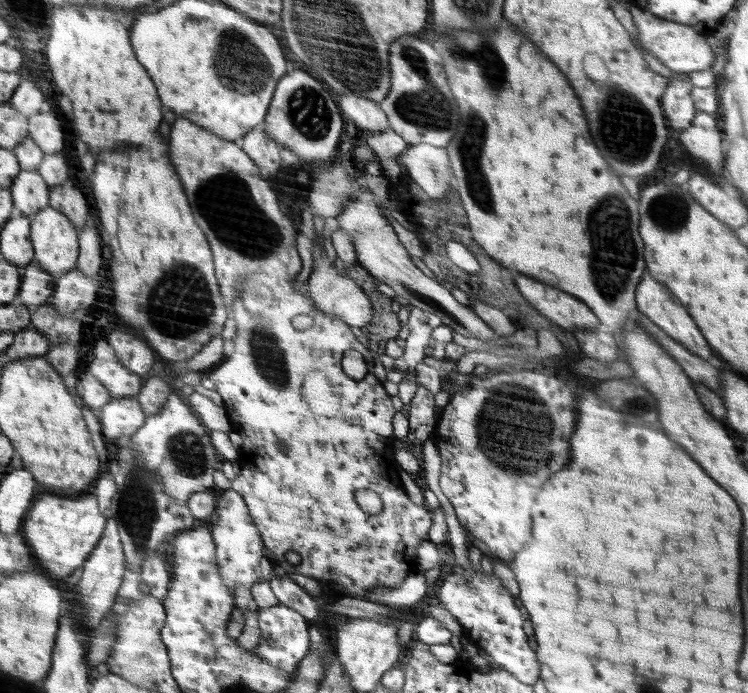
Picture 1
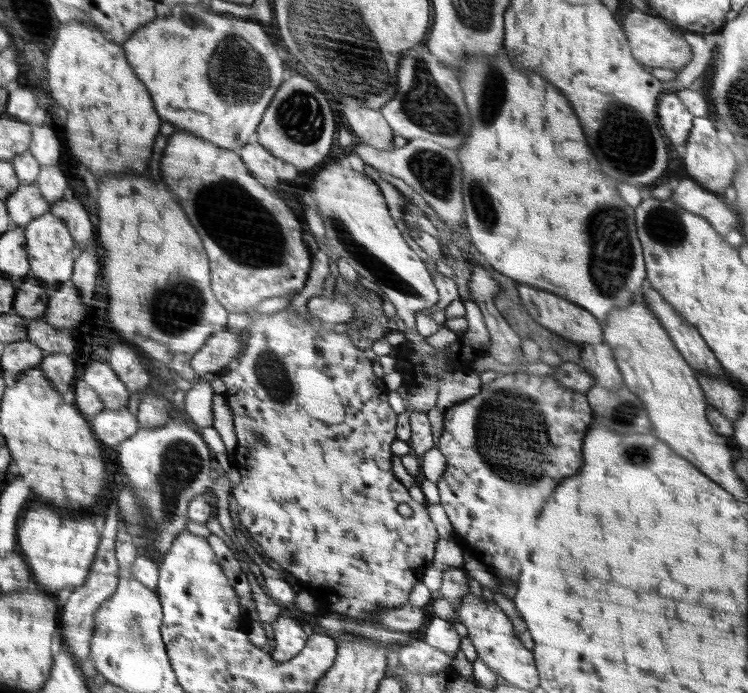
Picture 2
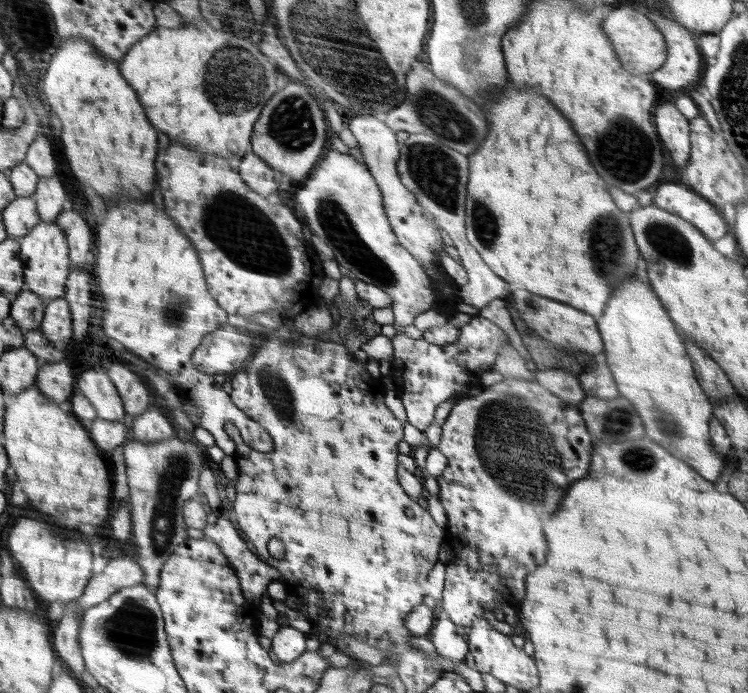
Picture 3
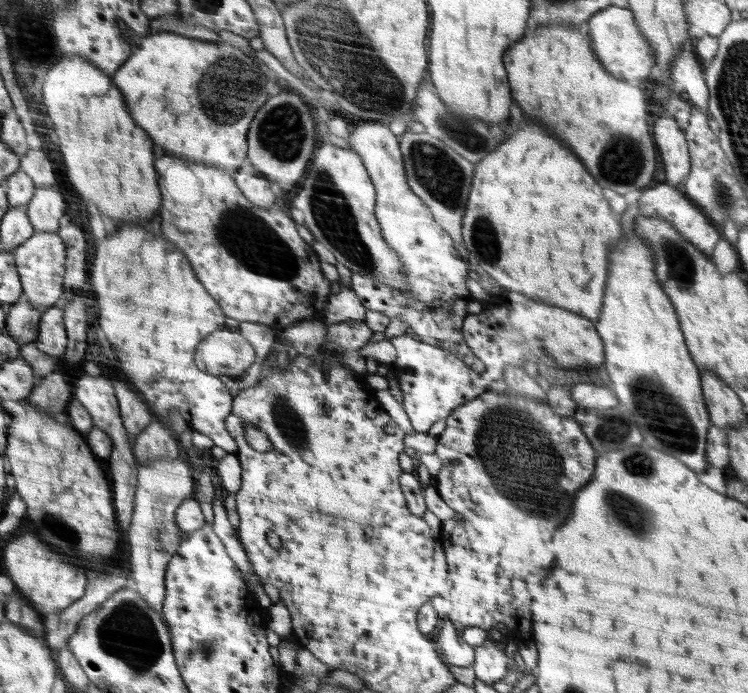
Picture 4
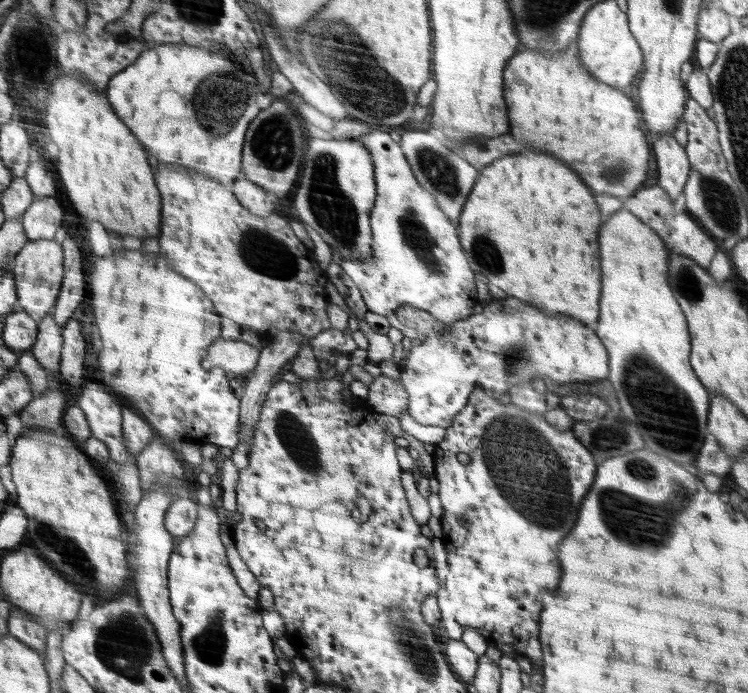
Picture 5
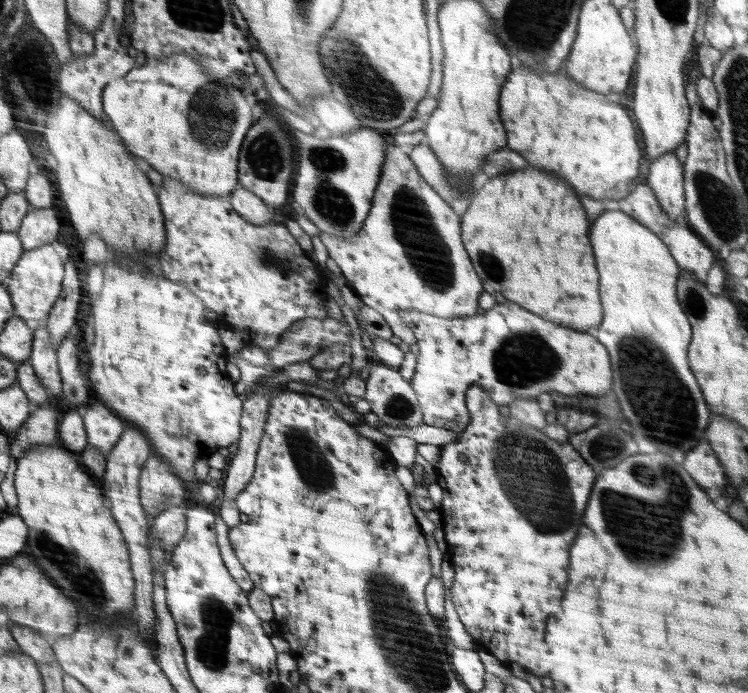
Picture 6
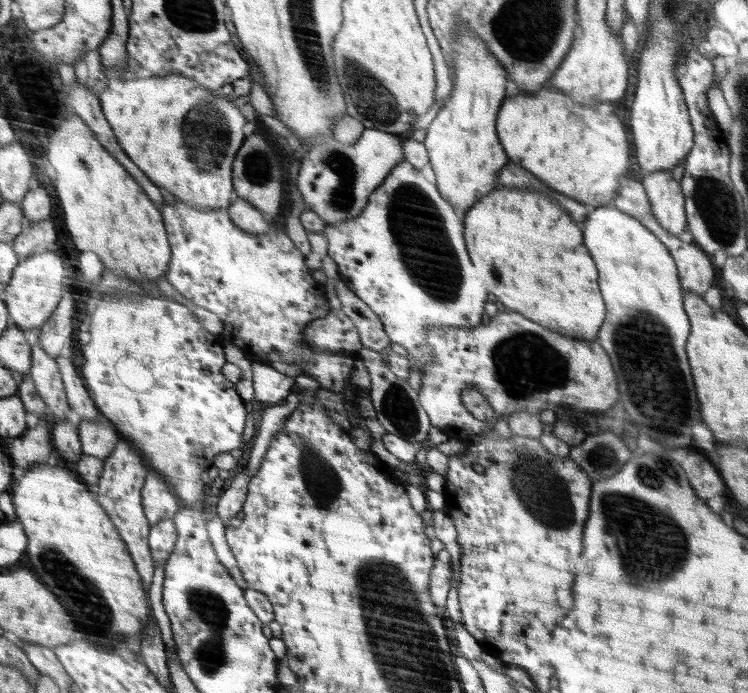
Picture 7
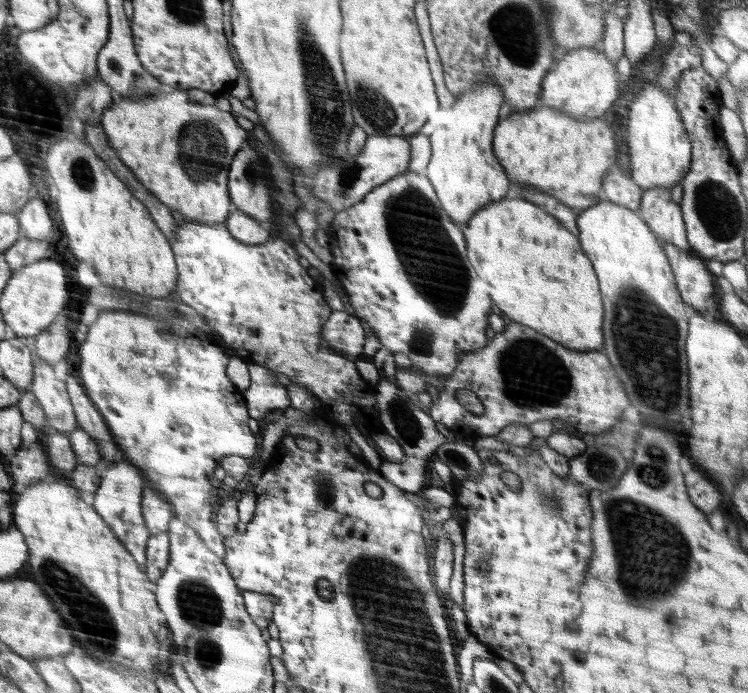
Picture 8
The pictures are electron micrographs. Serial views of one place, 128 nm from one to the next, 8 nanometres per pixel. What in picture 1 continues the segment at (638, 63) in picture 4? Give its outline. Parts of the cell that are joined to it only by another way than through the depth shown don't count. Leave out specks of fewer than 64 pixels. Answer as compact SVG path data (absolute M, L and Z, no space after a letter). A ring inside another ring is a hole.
M632 5L630 12L634 18L639 45L658 58L674 74L702 71L712 66L714 60L712 48L706 42L706 36L700 31L692 26L654 16L650 11L642 10L636 5Z

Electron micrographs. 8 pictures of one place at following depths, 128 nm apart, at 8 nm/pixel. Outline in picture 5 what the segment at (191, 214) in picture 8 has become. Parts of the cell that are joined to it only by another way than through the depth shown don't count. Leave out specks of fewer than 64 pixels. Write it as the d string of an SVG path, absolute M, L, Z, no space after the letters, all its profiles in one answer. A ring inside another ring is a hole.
M152 44L141 46L139 57L114 76L105 90L108 102L118 118L126 122L130 132L146 146L146 152L164 164L191 169L214 178L226 188L232 188L240 174L242 142L251 124L260 114L256 106L259 86L252 72L244 72L225 54L184 44Z

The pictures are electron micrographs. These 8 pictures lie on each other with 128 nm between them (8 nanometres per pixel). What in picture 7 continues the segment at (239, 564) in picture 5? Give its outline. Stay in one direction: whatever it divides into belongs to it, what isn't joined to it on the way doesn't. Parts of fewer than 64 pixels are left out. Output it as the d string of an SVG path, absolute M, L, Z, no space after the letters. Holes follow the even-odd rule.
M213 518L211 521L206 522L206 530L208 531L208 539L212 543L212 548L218 557L220 563L228 569L228 573L232 576L236 584L240 588L246 590L247 586L242 578L242 572L237 565L236 555L229 545L228 539L225 537L225 530L228 528L221 518Z

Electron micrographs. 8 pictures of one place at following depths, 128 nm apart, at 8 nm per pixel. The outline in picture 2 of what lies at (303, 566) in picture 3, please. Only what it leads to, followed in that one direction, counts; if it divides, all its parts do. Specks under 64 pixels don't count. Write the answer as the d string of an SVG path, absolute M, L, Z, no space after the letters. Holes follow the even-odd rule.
M288 306L286 310L276 311L276 313L272 313L272 315L258 314L258 312L256 312L256 308L257 307L254 307L254 309L246 311L246 313L252 317L252 321L250 321L250 324L247 327L248 334L250 334L250 336L248 336L246 343L243 343L241 354L233 365L226 367L224 370L218 373L219 377L224 381L224 384L226 385L226 391L221 395L225 398L228 406L230 406L231 410L233 411L234 424L236 426L237 446L232 451L233 461L231 462L231 467L236 468L236 470L240 472L241 480L240 483L238 483L238 485L232 489L231 495L235 498L235 501L237 502L237 509L240 511L239 521L241 522L241 526L244 529L246 528L248 534L250 534L250 538L252 538L256 544L260 544L265 559L274 560L274 562L277 562L280 566L282 566L282 568L284 568L285 572L290 573L292 576L294 576L294 578L297 580L298 589L310 592L310 594L312 594L312 596L318 600L319 610L327 610L328 612L333 612L334 614L341 614L342 616L347 616L352 620L357 620L358 622L362 623L373 622L371 619L373 618L373 612L379 612L379 610L386 610L387 608L401 608L401 606L407 604L410 592L412 592L414 586L416 586L419 582L423 582L422 577L424 576L425 570L433 565L436 543L438 542L438 531L436 530L434 524L430 522L427 503L422 504L414 502L414 500L410 498L410 494L408 494L406 487L403 484L400 484L398 480L396 480L396 477L392 472L392 452L390 452L390 446L392 446L392 442L396 440L396 414L394 414L394 412L392 412L392 408L388 406L388 389L386 388L386 384L384 383L383 379L374 374L373 361L364 356L364 352L362 352L362 349L360 347L353 345L352 338L348 332L343 332L340 328L335 326L328 326L325 324L325 322L318 320L318 318L314 318L312 315L306 316L306 318L310 318L310 321L306 321L304 317L296 315L296 313L290 309L290 306ZM314 368L318 370L318 378L320 378L320 380L322 380L322 378L328 378L328 380L332 380L332 382L330 382L330 384L332 384L330 388L336 392L336 396L334 396L334 398L338 398L338 400L334 400L334 406L330 408L330 404L324 404L324 398L326 398L326 394L318 394L318 392L316 392L316 396L314 396L314 412L306 412L306 408L302 408L302 406L300 406L300 400L298 400L298 392L300 392L300 390L304 390L304 388L308 388L308 384L310 384L310 380L312 380L312 378L310 378L310 372L312 372ZM310 416L312 416L312 418L316 418L318 422L326 422L326 418L328 418L328 422L330 422L330 424L334 424L334 422L336 422L336 424L342 424L342 426L350 426L350 428L326 428L326 426L310 426ZM402 502L404 502L404 504L407 504L407 510L409 513L406 518L404 518L404 516L400 516L400 514L398 514L398 510L396 510L396 508L398 508L398 504L402 504Z

